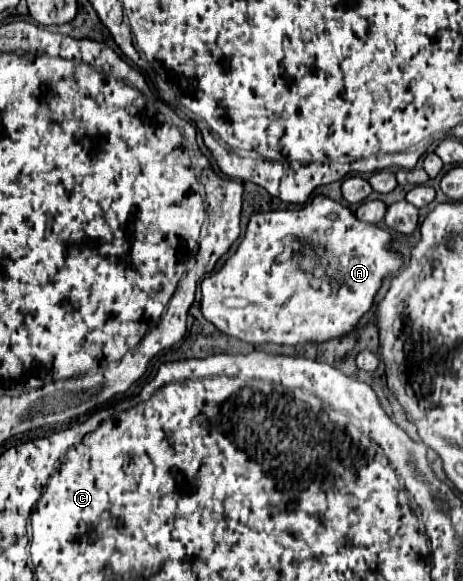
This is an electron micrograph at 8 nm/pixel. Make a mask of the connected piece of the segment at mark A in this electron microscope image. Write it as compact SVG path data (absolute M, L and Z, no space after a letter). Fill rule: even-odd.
M316 197L302 209L256 213L250 217L244 239L240 241L236 253L226 259L218 273L212 273L202 281L202 313L222 333L254 345L296 345L304 341L322 343L342 337L352 331L358 319L372 307L382 279L388 273L394 273L402 263L400 255L394 253L388 243L388 231L358 221L348 207L328 197ZM306 253L316 255L316 259L326 265L314 267L314 271L310 271L310 279L306 279L306 275L302 275L302 271L296 267L296 263L302 263Z

